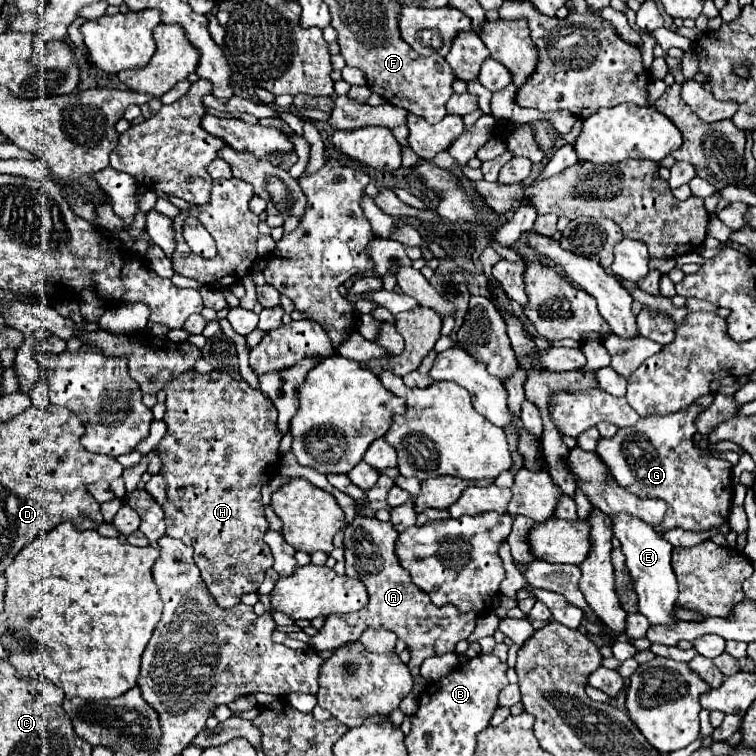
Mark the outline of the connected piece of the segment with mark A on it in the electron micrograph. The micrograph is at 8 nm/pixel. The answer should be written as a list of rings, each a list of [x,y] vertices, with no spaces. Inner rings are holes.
[[[357,516],[353,524],[345,528],[345,574],[351,578],[359,578],[367,592],[369,604],[357,614],[333,614],[325,620],[323,628],[309,640],[309,644],[317,650],[335,650],[343,644],[355,642],[361,638],[365,628],[385,628],[393,630],[409,648],[411,660],[409,670],[415,678],[419,678],[419,666],[425,658],[435,654],[447,654],[455,650],[459,640],[467,640],[475,628],[477,614],[475,612],[459,612],[455,606],[447,604],[437,608],[423,590],[417,590],[411,582],[407,570],[403,570],[395,556],[395,540],[397,530],[391,522],[379,522],[375,516]]]

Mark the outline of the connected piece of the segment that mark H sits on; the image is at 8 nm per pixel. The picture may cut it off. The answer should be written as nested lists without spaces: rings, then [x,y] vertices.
[[[195,370],[183,372],[163,390],[167,394],[167,412],[163,418],[167,432],[157,446],[157,454],[161,458],[159,474],[167,482],[167,502],[163,504],[167,536],[193,546],[193,558],[209,594],[215,598],[217,606],[233,608],[241,602],[243,594],[259,590],[265,572],[273,566],[271,548],[263,540],[269,522],[263,514],[261,486],[275,476],[281,462],[279,442],[283,434],[279,434],[275,426],[277,410],[269,398],[253,390],[245,380],[237,382],[219,370],[209,374]]]

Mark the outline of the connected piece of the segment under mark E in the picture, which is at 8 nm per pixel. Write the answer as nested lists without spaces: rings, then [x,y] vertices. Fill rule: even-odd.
[[[615,514],[611,516],[613,536],[621,542],[621,550],[625,554],[625,564],[629,576],[633,580],[635,592],[639,596],[639,612],[647,616],[651,624],[675,624],[671,610],[677,600],[677,578],[671,568],[671,550],[673,546],[659,536],[647,522],[639,522],[639,518],[631,518],[631,514]]]

